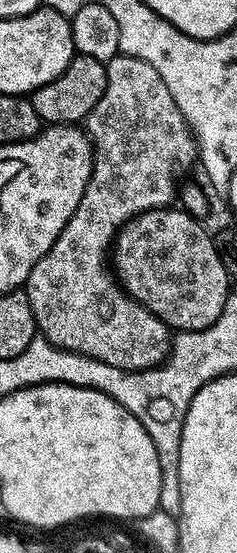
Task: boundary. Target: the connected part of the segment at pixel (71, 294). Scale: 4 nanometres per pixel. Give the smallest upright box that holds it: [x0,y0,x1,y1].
[22,54,198,371]

